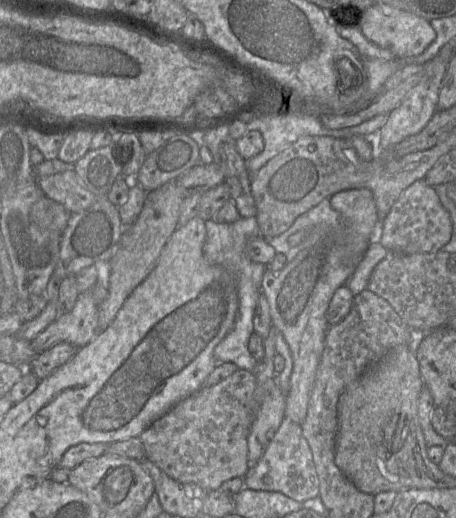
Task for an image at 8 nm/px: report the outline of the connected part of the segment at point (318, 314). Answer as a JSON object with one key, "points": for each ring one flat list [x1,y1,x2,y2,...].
{"points":[[366,188,340,191,330,198,332,208,342,215,336,241,317,241,302,250,281,271,266,270,261,291,268,300,272,326,283,334,293,359,285,417,300,426,307,413,310,393,330,327,326,312,335,291,346,284,367,251,379,225,375,200]]}

